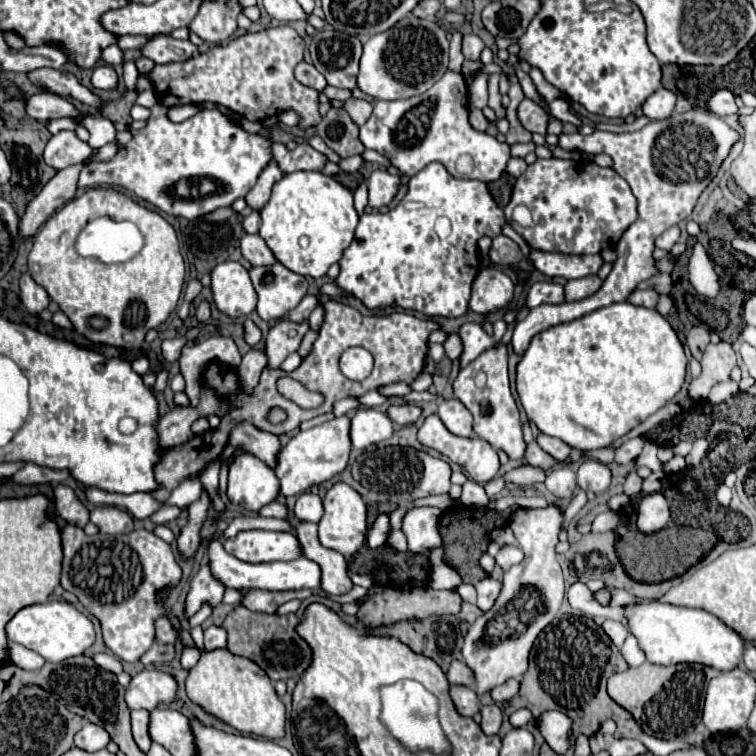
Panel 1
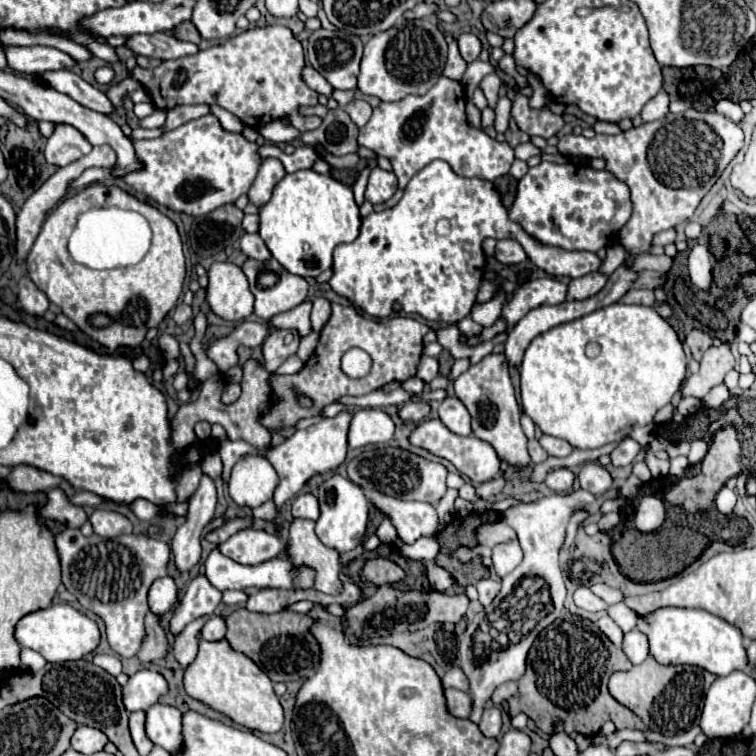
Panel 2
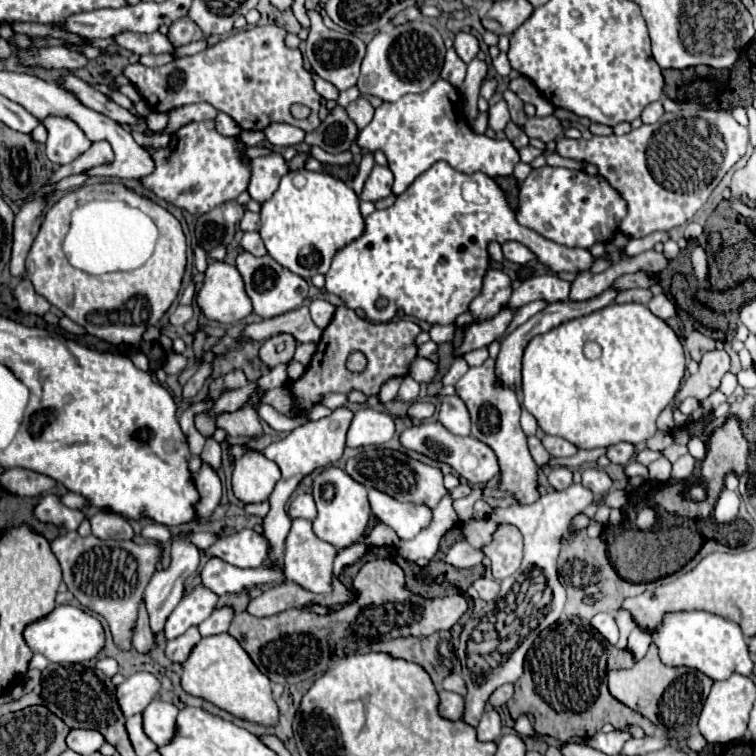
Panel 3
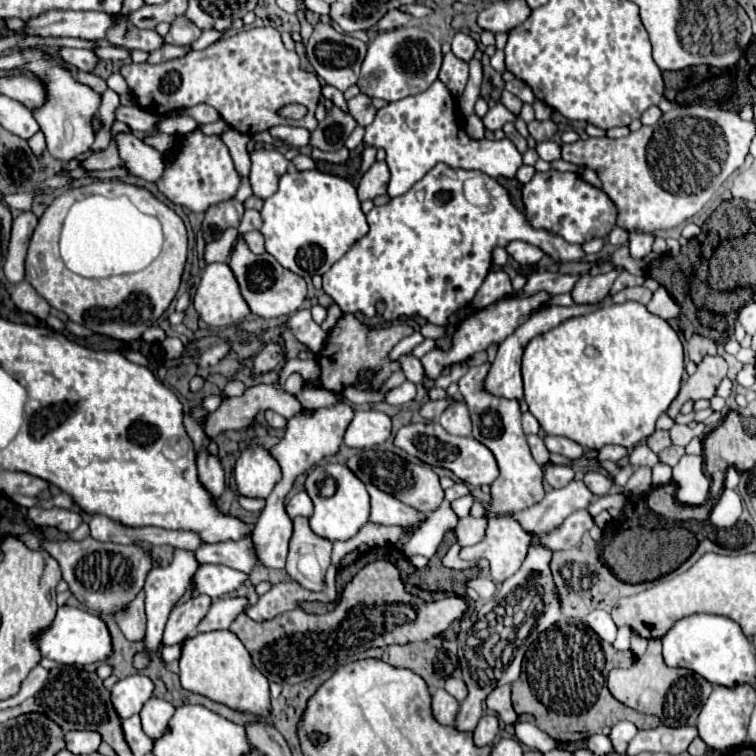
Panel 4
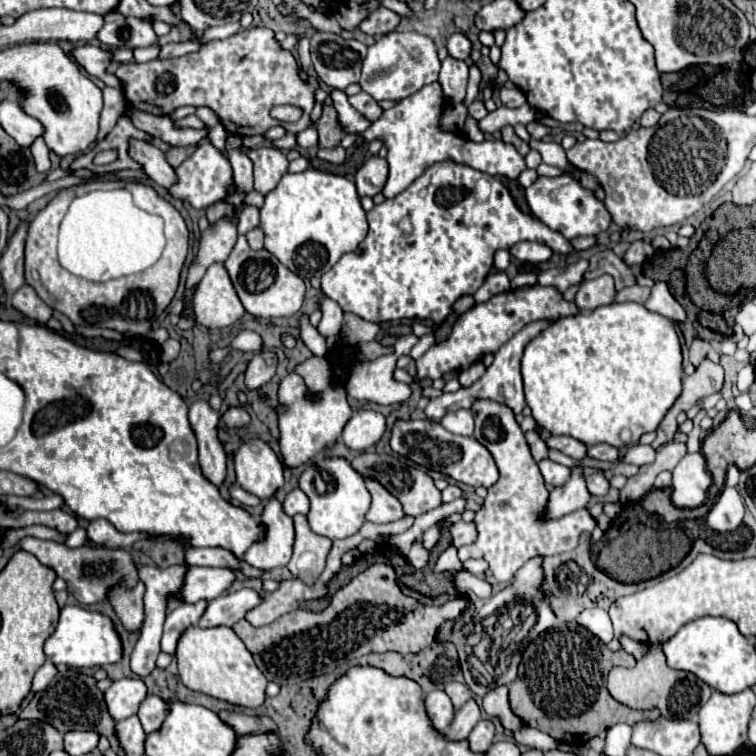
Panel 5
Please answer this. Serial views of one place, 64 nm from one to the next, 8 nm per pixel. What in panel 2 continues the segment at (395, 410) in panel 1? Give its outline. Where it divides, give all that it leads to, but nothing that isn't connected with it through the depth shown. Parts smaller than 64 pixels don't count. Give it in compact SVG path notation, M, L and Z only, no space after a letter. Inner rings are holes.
M418 400L418 402L408 402L408 404L404 404L400 410L398 410L398 416L400 416L400 420L402 422L420 422L422 418L426 418L430 414L430 406L426 404L426 402L422 402L422 400Z

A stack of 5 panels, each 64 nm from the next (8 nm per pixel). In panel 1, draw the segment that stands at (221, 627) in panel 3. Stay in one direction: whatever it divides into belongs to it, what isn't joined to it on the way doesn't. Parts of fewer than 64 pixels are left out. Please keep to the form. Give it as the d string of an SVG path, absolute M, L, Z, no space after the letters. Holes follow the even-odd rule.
M210 626L204 630L204 648L206 650L216 650L216 648L226 648L226 632L220 626Z

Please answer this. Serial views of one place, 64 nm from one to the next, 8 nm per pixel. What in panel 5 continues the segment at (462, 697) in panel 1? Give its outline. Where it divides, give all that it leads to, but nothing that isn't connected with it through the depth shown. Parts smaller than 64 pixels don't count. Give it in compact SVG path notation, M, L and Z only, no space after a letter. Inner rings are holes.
M444 690L430 692L426 696L426 708L428 708L428 716L430 716L432 724L436 724L436 728L440 728L440 732L444 732L444 728L448 728L454 718L454 706L452 706L452 700L448 698L448 694Z

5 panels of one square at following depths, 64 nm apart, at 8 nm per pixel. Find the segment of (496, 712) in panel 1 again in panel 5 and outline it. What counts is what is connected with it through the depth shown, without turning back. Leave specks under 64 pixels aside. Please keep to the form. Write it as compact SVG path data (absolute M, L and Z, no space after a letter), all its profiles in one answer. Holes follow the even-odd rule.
M480 720L474 730L470 732L468 736L468 742L470 742L470 748L474 752L486 752L488 746L492 744L494 740L494 724L492 720Z

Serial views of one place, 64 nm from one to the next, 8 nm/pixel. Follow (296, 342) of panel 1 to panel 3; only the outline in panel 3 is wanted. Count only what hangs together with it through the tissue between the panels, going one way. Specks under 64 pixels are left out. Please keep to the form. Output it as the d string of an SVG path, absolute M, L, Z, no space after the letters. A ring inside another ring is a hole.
M278 334L268 338L262 348L260 348L260 360L268 366L274 368L280 362L288 362L292 360L296 350L296 338L292 334Z

